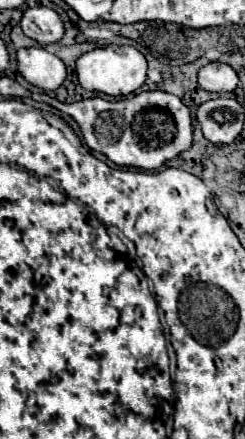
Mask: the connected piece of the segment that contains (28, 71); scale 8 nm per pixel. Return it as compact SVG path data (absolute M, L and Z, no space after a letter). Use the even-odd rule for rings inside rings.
M29 47L17 51L17 65L19 73L35 87L41 87L45 91L57 89L65 77L67 69L63 61L49 53L45 47Z

